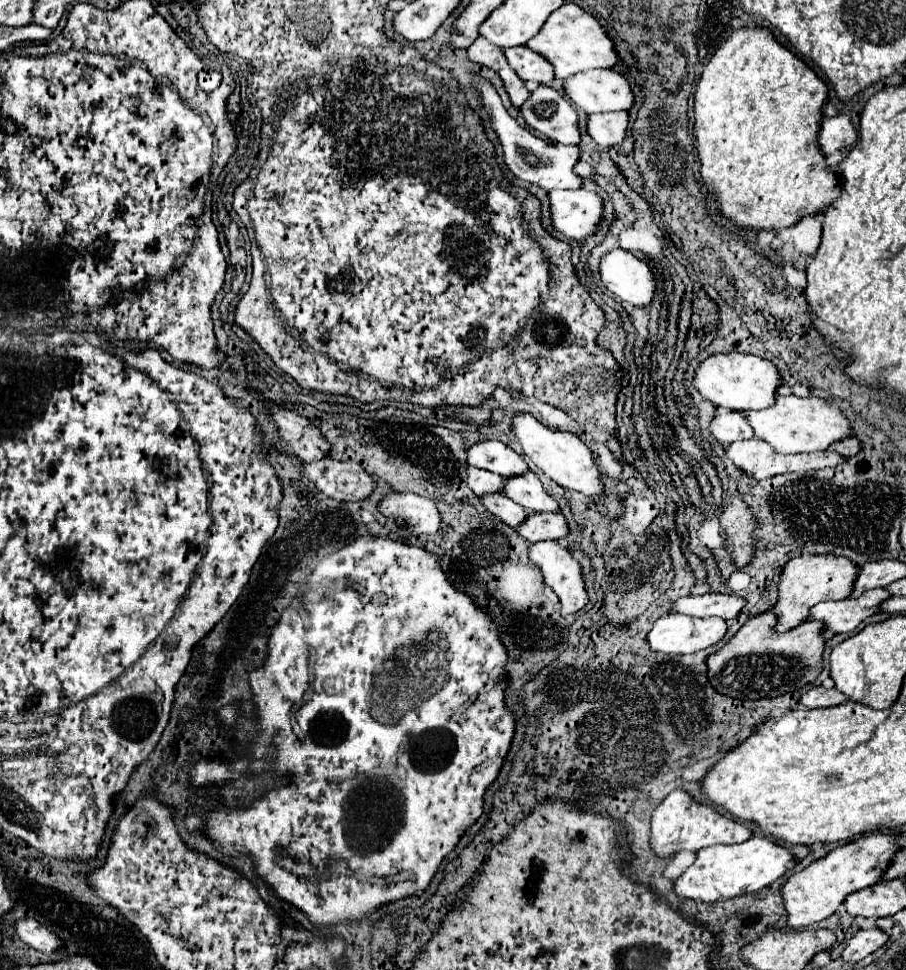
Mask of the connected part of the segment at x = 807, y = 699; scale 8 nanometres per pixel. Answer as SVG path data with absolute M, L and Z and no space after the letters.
M811 687L807 693L801 695L799 705L807 707L807 709L815 709L815 707L829 707L829 705L839 705L845 701L845 695L839 693L835 687L833 689L825 689L821 687Z

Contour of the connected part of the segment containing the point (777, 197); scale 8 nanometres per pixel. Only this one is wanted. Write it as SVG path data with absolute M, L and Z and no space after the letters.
M743 27L743 29L735 31L715 51L711 61L703 69L703 75L701 75L701 79L697 83L697 89L695 89L695 125L693 125L693 135L697 139L697 151L699 151L699 163L701 163L701 181L709 189L709 193L715 195L717 209L719 209L721 217L729 219L731 223L735 223L737 227L743 227L743 229L755 229L755 231L771 229L771 231L779 233L779 231L799 223L807 215L823 213L841 195L841 187L839 187L837 175L835 173L827 173L825 157L821 155L821 151L817 151L817 147L813 147L813 139L817 137L817 127L821 123L821 107L823 107L825 99L827 99L827 85L797 55L793 55L789 49L779 45L773 39L771 31L767 31L767 29Z

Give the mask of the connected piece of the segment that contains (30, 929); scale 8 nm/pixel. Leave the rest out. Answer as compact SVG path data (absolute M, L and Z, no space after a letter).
M25 917L19 921L13 921L13 927L23 943L27 943L29 947L39 949L43 953L51 953L61 945L59 937L55 933L51 933L47 927L43 927L37 919Z

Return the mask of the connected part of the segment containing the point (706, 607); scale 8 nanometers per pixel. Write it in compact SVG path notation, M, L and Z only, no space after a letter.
M707 593L699 597L681 597L671 605L671 613L683 613L691 617L721 617L725 621L739 615L745 601L737 595L723 595L723 593Z

